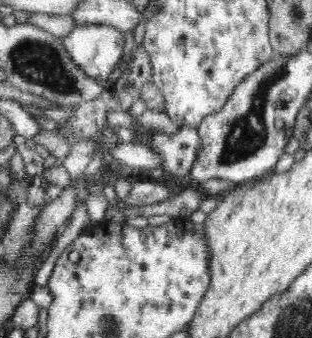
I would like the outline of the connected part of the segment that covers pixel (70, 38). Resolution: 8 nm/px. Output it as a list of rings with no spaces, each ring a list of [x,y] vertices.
[[[75,25],[62,38],[71,60],[90,80],[105,82],[122,59],[124,34],[109,25]]]

